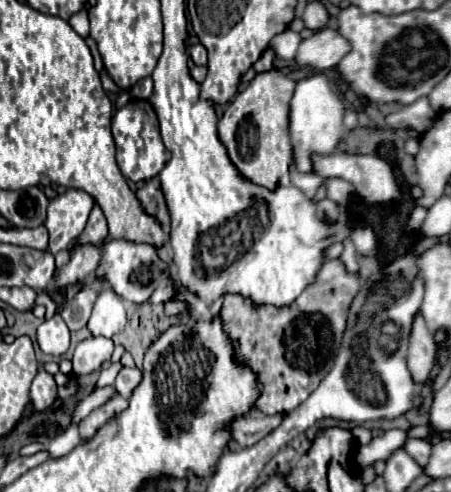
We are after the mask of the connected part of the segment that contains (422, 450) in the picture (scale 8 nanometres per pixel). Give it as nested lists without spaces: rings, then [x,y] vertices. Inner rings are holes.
[[[407,439],[403,449],[421,465],[425,467],[429,463],[429,457],[431,457],[431,447],[425,439]]]

